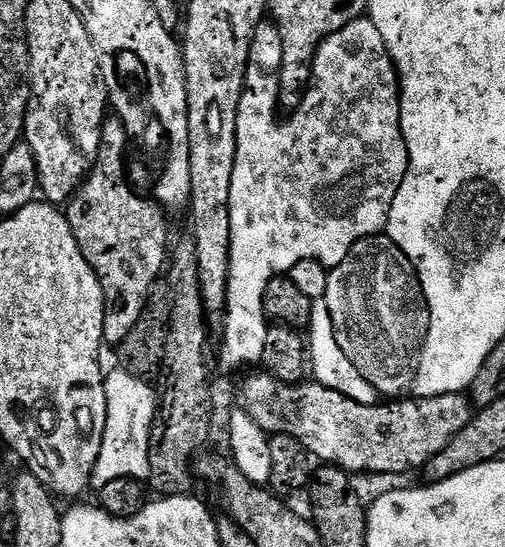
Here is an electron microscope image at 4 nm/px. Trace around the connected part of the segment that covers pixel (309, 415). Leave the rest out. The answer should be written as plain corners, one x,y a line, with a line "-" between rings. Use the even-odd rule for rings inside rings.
253,370
249,374
237,392
238,398
241,399
240,411
249,415
266,434
295,438
310,457
317,459
318,456
326,465
343,468
350,474
405,472
408,468
424,469
429,460
435,458
435,454
439,454
439,450
443,450
443,446
447,446
451,438
455,438
455,434
463,430
463,426
467,426
475,411
468,395
459,392
431,398
393,398
388,402
360,404
316,382
279,382
279,378
264,370

